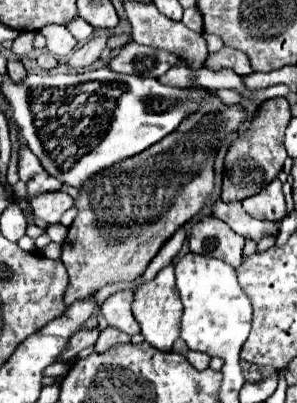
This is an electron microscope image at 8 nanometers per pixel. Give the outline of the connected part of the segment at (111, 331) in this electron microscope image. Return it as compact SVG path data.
M106 328L106 330L100 332L100 338L98 338L98 342L96 342L94 348L96 348L96 352L104 352L104 350L108 350L110 346L114 346L118 342L130 342L130 336L122 334L116 328Z

